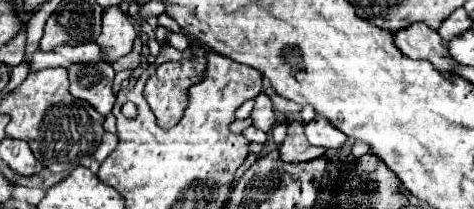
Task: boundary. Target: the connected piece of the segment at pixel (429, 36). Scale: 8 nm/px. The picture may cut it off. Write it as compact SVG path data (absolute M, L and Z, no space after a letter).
M415 23L407 29L395 33L395 43L411 59L429 59L435 69L443 69L447 77L455 77L457 61L449 57L449 51L443 47L443 41L437 31L429 29L423 23Z

